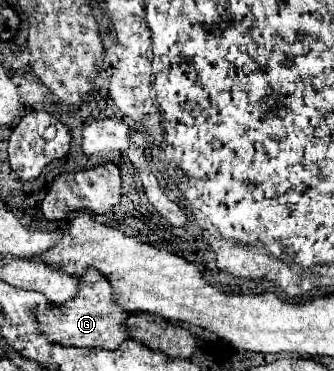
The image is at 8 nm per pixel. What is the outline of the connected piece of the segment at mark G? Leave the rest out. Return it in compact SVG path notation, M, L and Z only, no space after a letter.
M87 269L87 273L81 277L81 291L75 295L75 299L61 305L65 311L61 317L55 317L51 311L39 317L39 329L49 337L49 341L59 345L77 345L77 347L103 347L103 349L117 349L127 335L127 317L129 313L125 309L119 309L119 303L113 297L111 283L97 271Z

